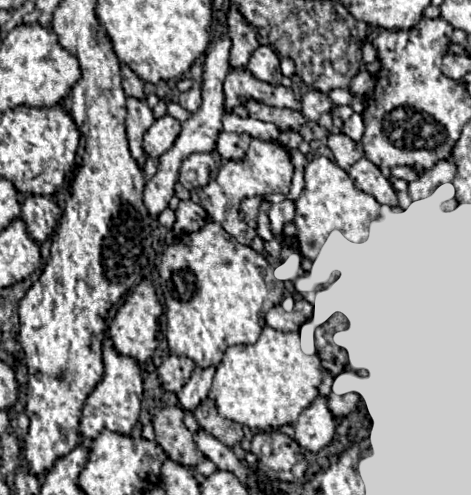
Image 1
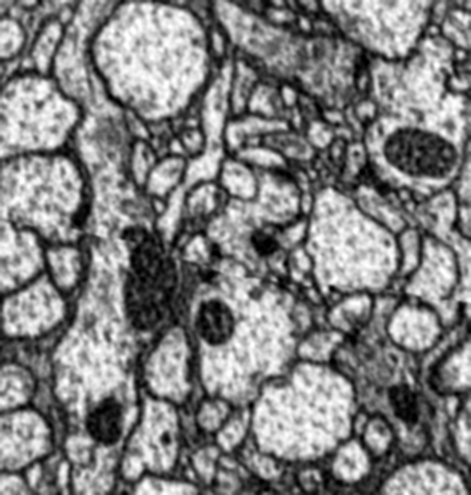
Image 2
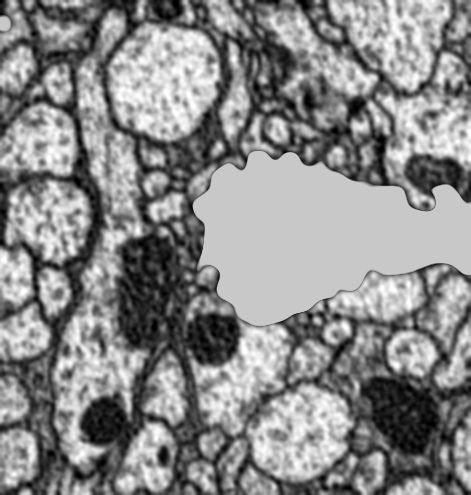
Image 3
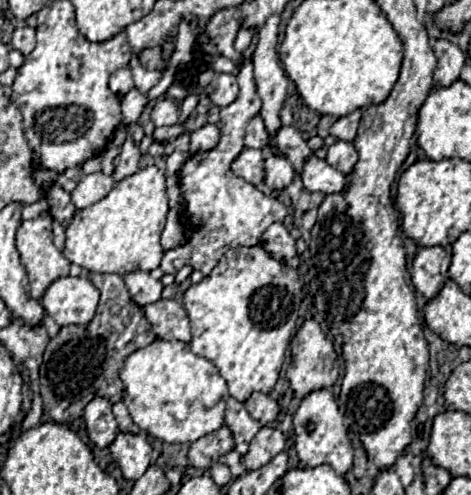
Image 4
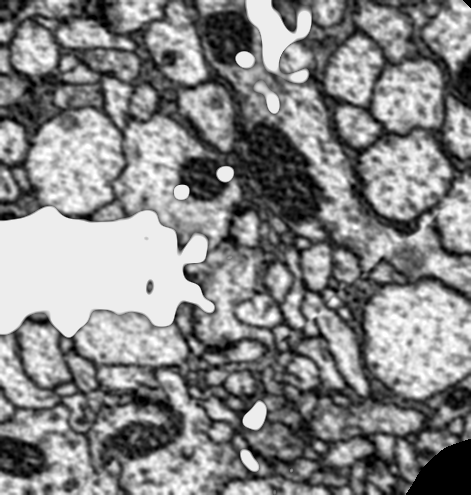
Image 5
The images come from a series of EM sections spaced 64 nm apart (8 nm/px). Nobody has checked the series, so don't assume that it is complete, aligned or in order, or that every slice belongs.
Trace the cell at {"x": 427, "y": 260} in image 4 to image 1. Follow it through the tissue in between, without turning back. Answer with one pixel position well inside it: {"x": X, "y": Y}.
{"x": 40, "y": 213}

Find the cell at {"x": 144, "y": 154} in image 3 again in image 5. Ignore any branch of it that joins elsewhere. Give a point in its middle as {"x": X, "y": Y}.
{"x": 382, "y": 272}

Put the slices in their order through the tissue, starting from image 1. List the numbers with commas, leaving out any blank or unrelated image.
1, 2, 5, 4, 3

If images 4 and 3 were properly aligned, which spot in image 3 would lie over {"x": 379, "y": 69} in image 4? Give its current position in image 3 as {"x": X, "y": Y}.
{"x": 125, "y": 90}

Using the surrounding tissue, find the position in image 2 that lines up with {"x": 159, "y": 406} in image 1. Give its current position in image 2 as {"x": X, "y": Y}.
{"x": 197, "y": 443}

